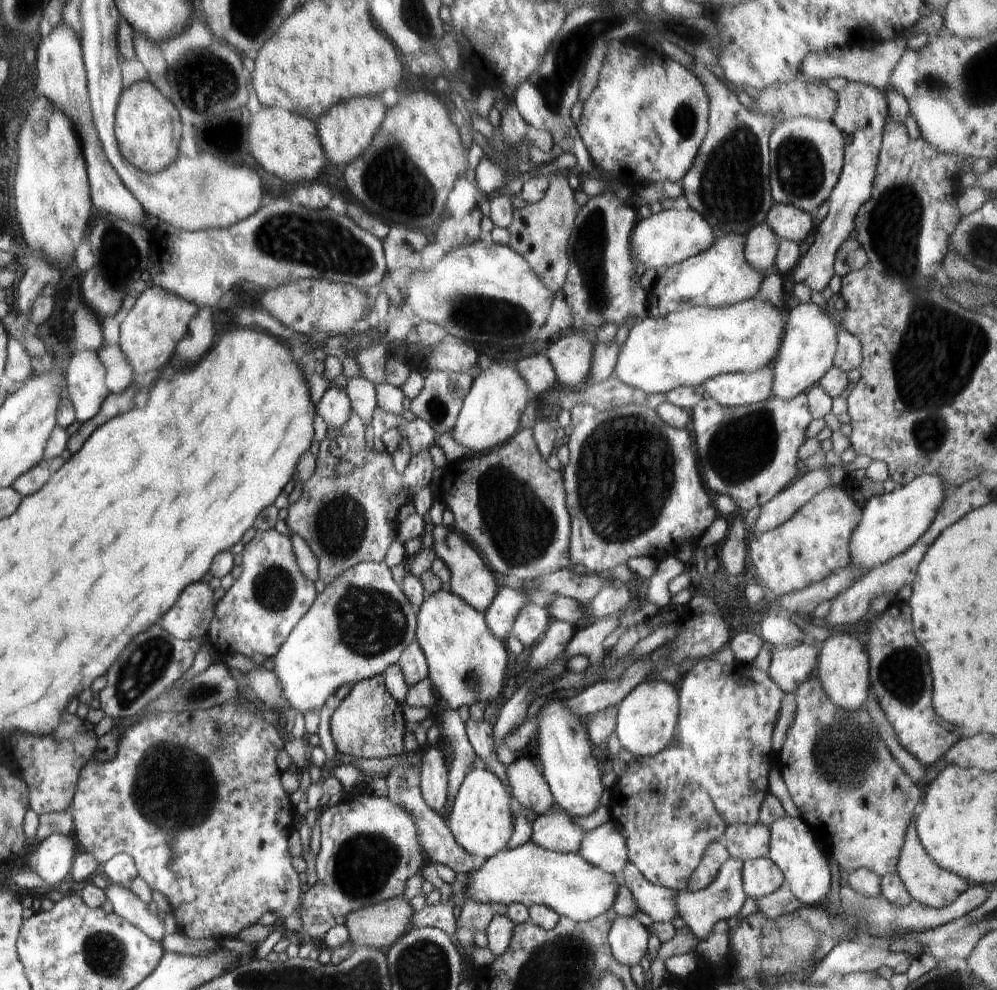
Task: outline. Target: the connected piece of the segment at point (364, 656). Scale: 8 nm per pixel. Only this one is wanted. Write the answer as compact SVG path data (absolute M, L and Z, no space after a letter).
M384 561L359 562L318 593L314 604L300 618L272 659L274 672L280 678L282 694L292 710L296 710L297 714L318 711L328 696L332 696L340 686L355 685L373 676L383 675L388 667L398 664L404 648L417 640L417 611L399 585Z

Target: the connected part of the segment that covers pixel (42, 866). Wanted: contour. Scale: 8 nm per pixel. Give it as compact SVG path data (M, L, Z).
M52 834L46 840L35 844L31 854L33 872L36 872L45 884L55 887L70 874L74 842L66 834Z

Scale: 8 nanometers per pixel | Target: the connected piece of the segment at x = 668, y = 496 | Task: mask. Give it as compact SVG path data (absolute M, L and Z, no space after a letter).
M576 404L570 414L570 454L568 464L561 471L571 522L570 567L581 566L588 573L602 574L626 563L629 558L650 556L659 563L674 557L682 543L697 546L719 512L714 495L704 486L697 464L697 446L690 429L668 426L649 404L626 404L610 410Z

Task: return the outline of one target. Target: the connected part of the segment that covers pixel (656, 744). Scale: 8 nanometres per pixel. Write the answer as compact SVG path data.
M656 678L642 681L617 707L615 734L621 748L635 757L648 758L671 744L680 712L677 684Z

